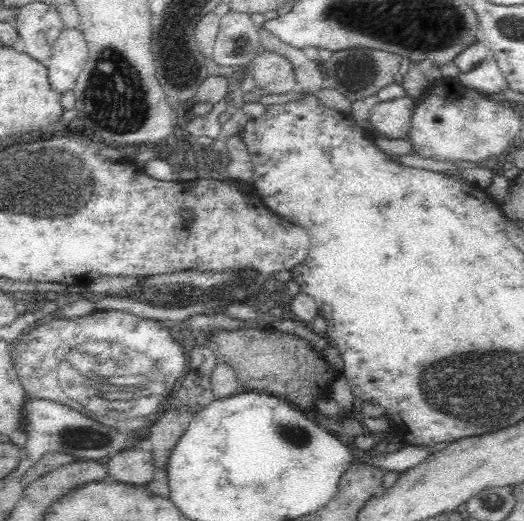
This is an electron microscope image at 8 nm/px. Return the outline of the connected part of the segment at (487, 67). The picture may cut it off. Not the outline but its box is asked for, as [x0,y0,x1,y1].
[456,58,508,96]

